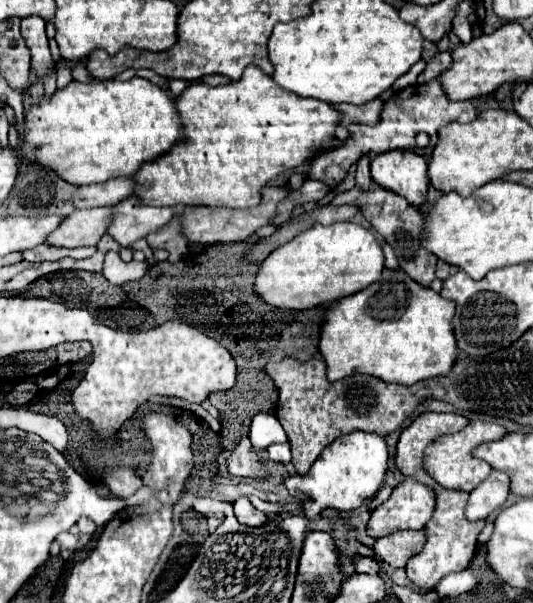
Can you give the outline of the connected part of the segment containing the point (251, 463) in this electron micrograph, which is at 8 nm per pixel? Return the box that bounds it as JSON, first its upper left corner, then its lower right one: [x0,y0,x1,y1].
[228,438,268,478]

